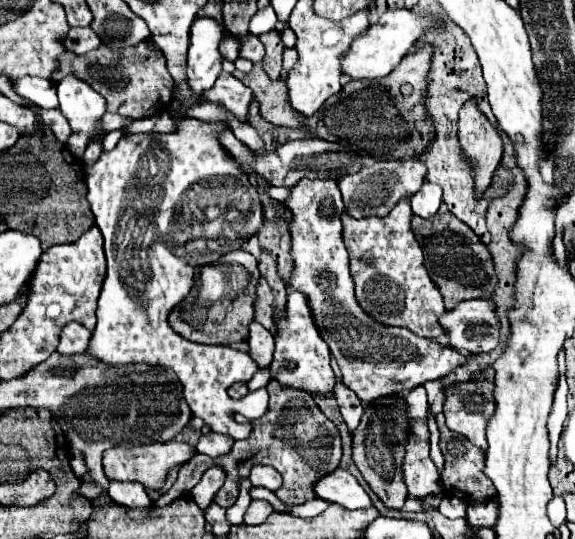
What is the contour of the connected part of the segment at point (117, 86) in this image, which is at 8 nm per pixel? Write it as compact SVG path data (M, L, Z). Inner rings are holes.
M138 43L124 51L112 51L106 45L100 45L98 49L74 55L74 53L62 53L62 59L58 71L50 77L52 83L60 83L68 73L88 83L94 91L98 91L108 101L108 111L120 113L126 117L142 119L150 115L160 115L162 111L170 109L172 103L172 79L166 71L166 57L160 51L150 49L146 43ZM122 71L126 77L122 77Z

